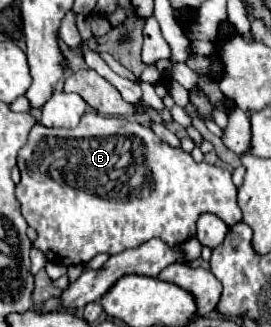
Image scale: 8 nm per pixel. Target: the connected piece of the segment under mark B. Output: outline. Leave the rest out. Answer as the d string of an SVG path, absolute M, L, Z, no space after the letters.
M93 112L93 114L85 114L77 128L47 128L43 124L35 124L31 128L27 146L23 146L21 152L19 152L17 166L21 170L21 182L17 184L17 200L21 202L21 214L23 214L25 222L31 228L37 230L37 238L35 238L33 246L37 250L41 250L49 262L55 262L55 264L65 264L65 266L87 264L97 254L103 254L103 252L105 254L117 254L117 252L123 252L125 248L137 248L139 244L143 244L145 240L151 240L151 238L161 238L169 246L181 244L181 240L187 240L189 236L195 234L195 220L201 212L211 212L211 214L219 216L227 226L233 226L233 224L241 222L241 208L237 206L237 188L235 188L235 184L231 180L231 172L227 168L211 166L211 164L205 164L205 162L197 164L191 158L191 154L183 152L181 148L171 148L151 128L141 126L137 122L129 122L125 118L99 116L99 114Z

